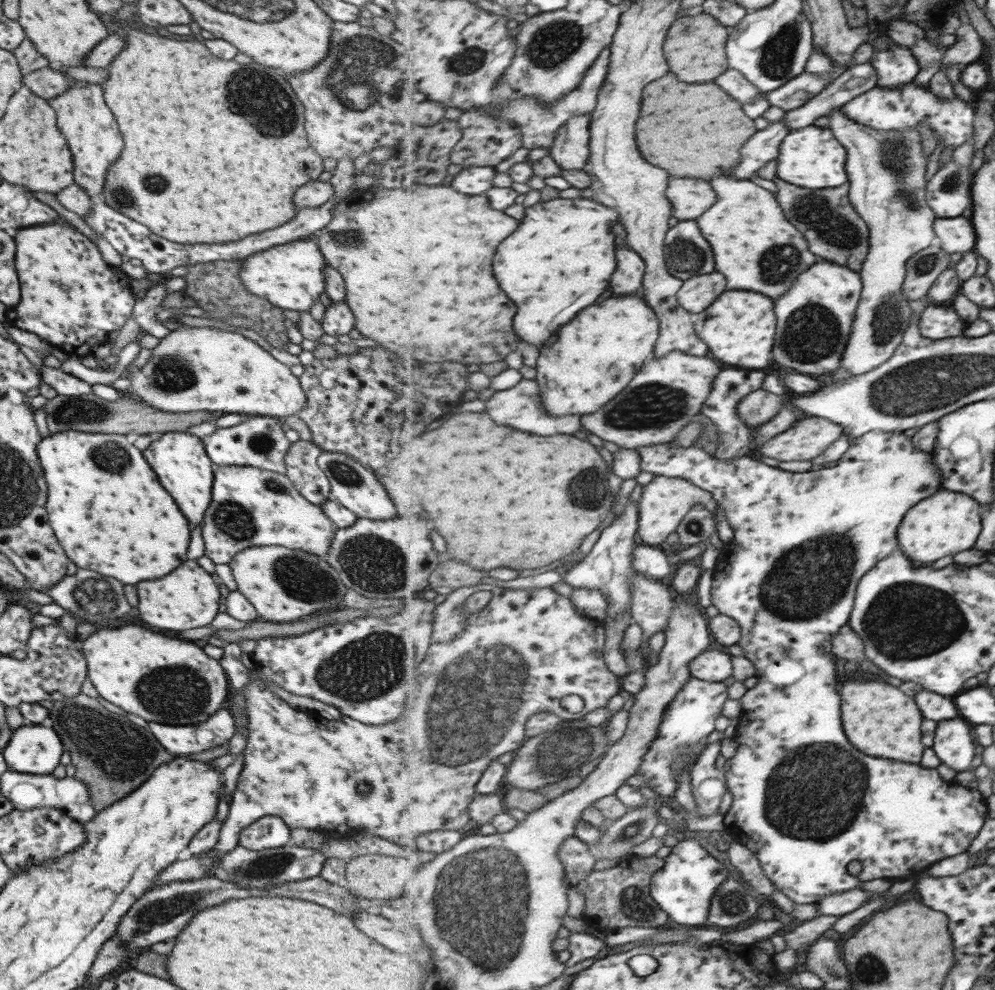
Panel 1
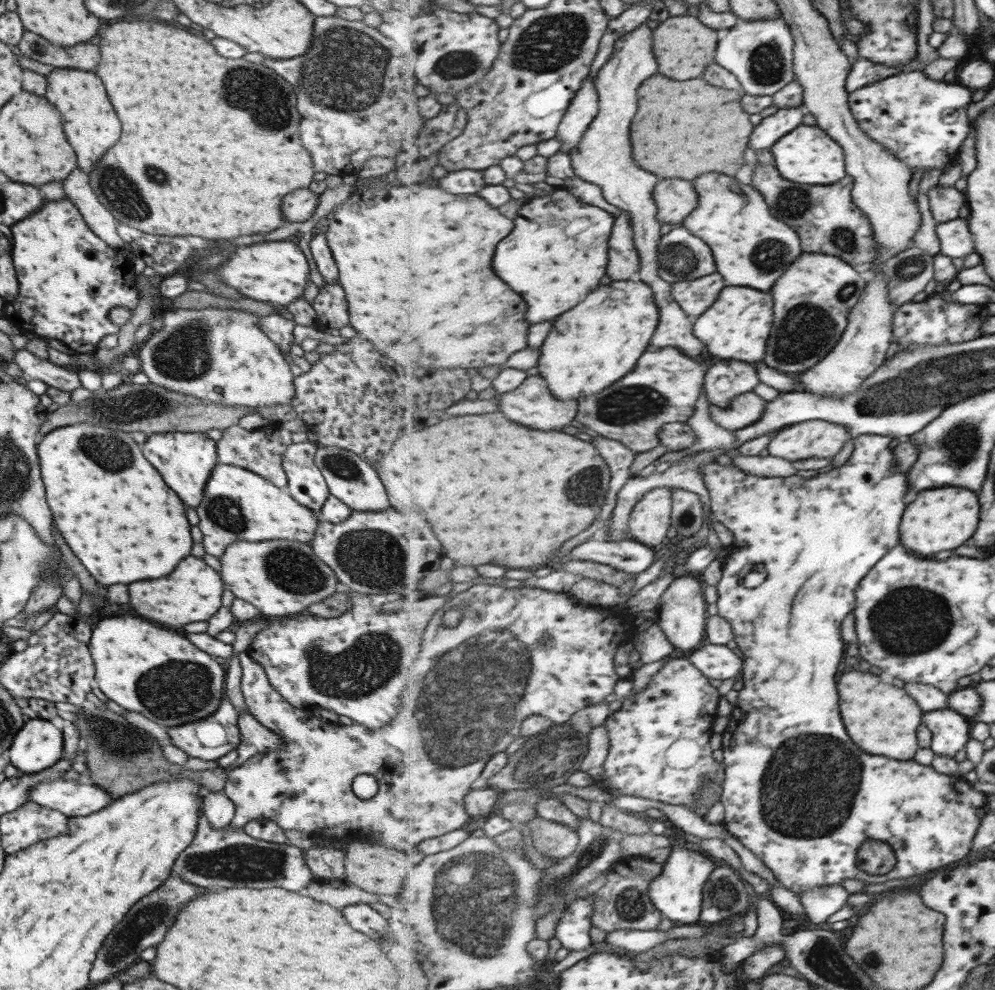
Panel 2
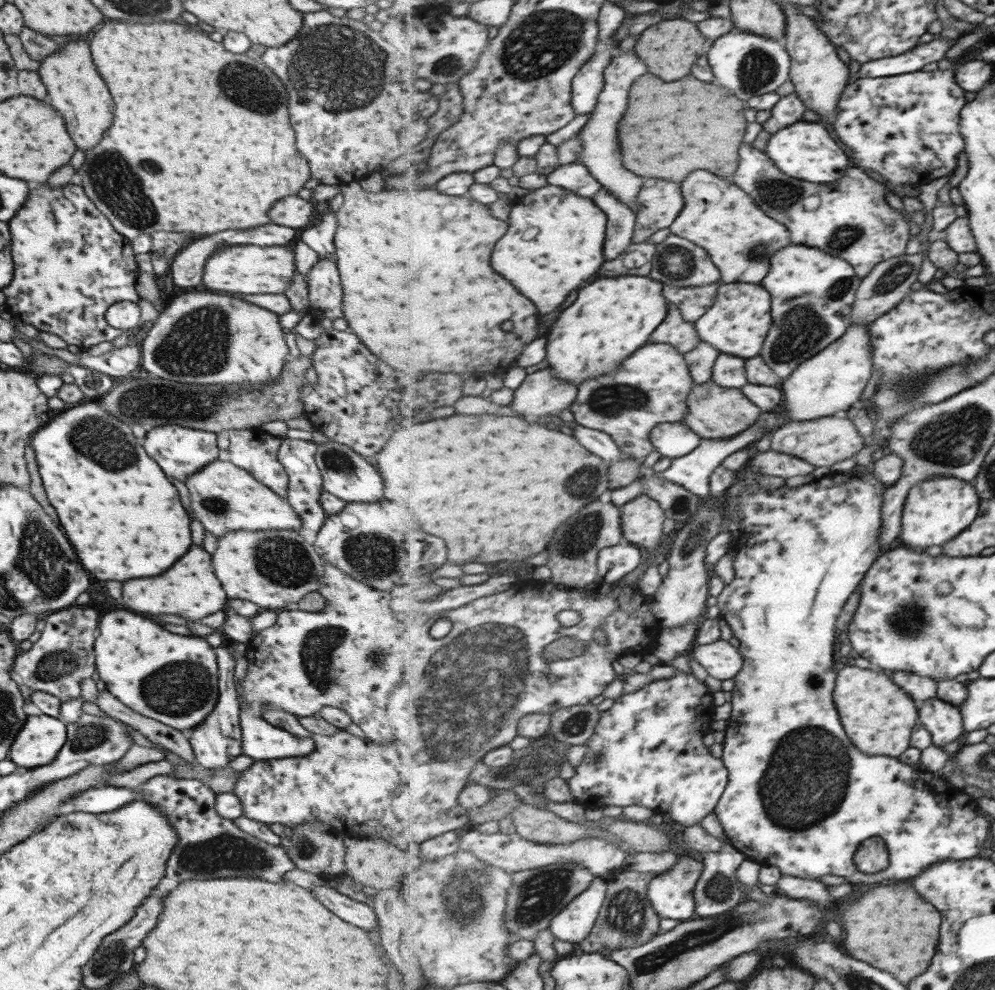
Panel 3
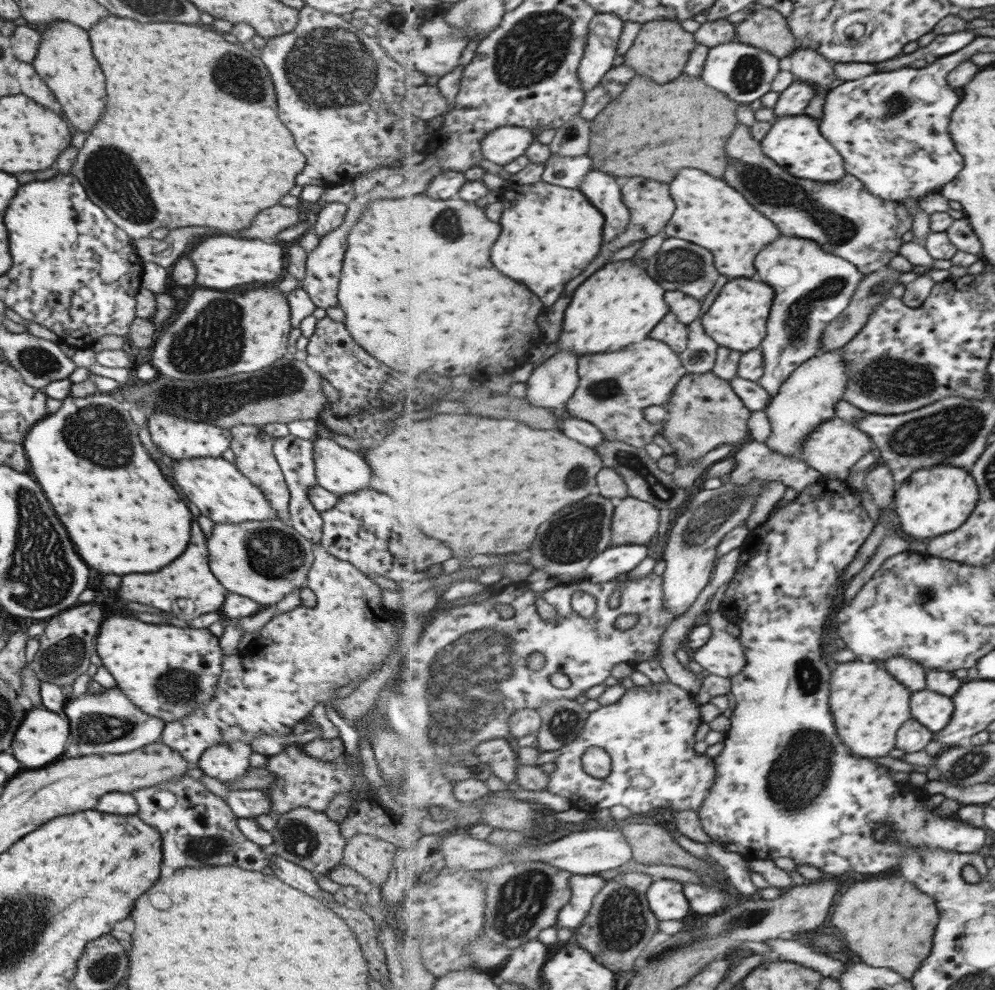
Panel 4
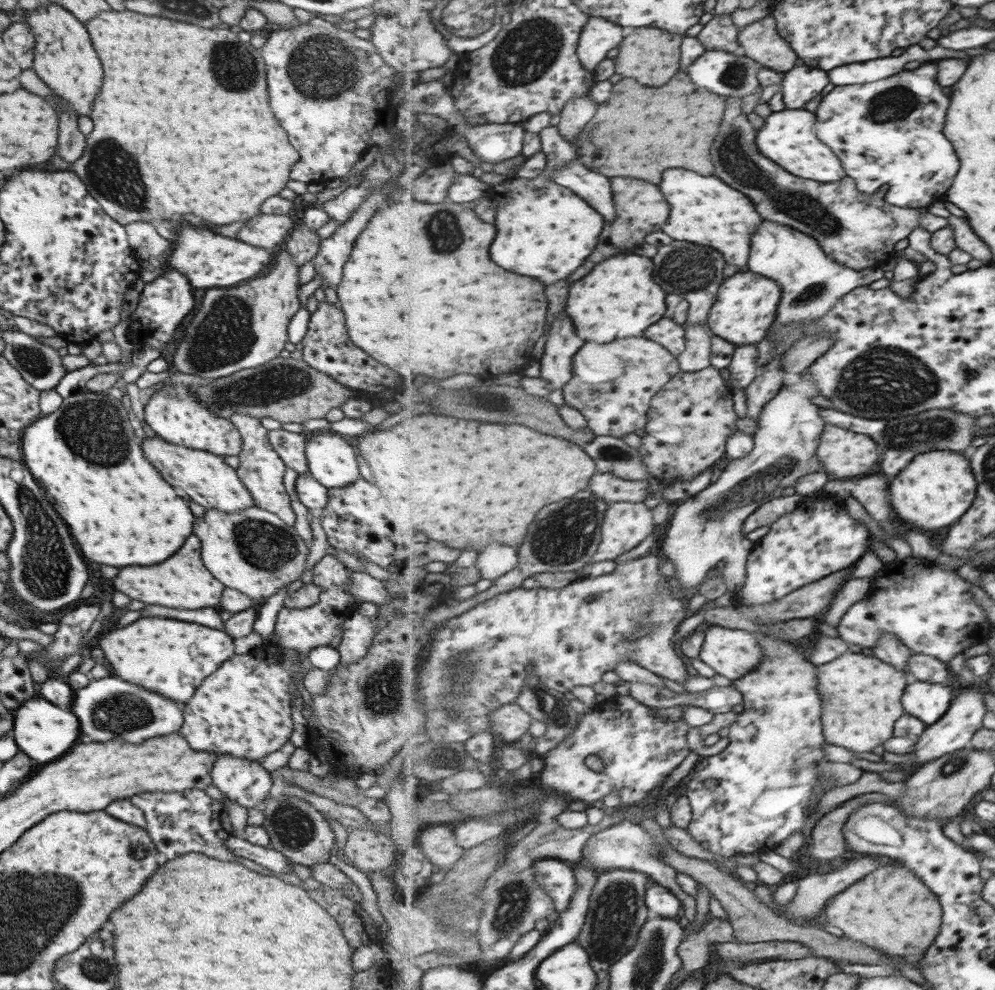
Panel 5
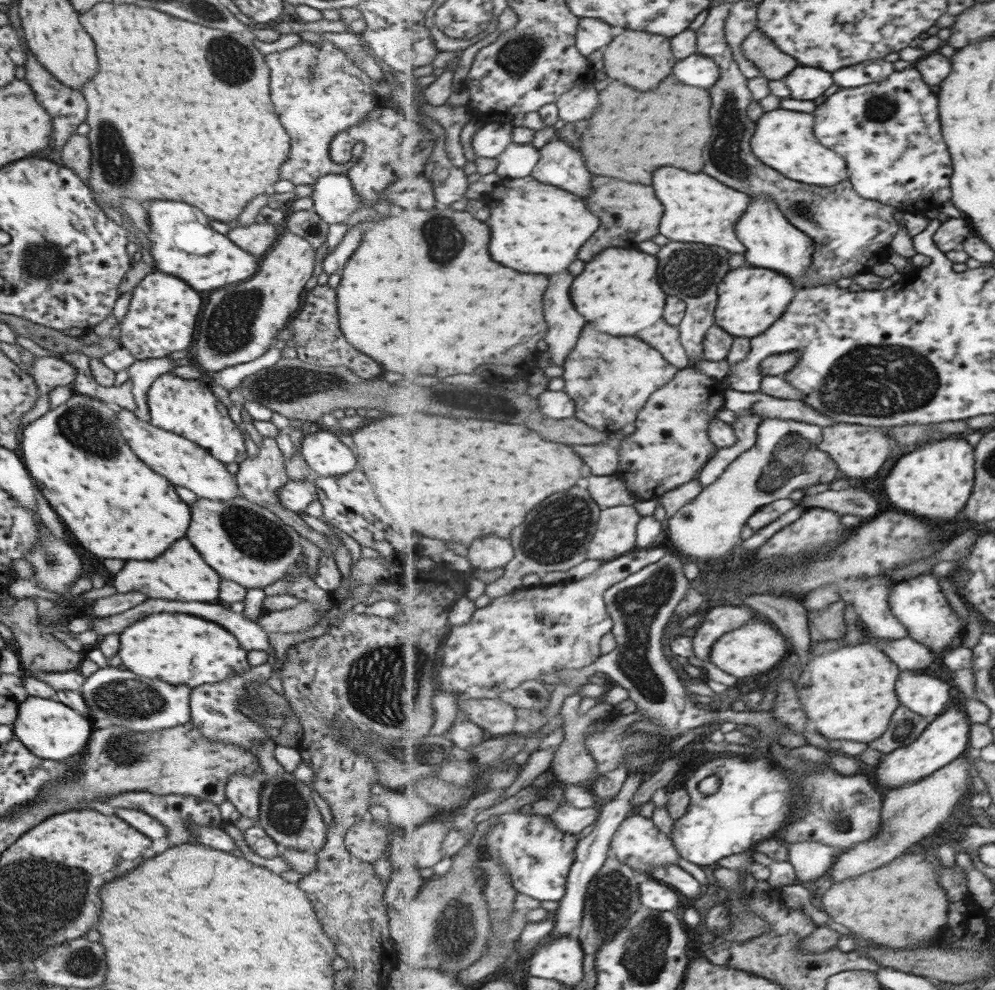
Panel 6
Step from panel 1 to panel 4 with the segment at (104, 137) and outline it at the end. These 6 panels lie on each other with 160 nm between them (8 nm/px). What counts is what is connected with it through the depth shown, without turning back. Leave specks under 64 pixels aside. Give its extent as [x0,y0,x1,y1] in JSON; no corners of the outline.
[31,21,105,133]

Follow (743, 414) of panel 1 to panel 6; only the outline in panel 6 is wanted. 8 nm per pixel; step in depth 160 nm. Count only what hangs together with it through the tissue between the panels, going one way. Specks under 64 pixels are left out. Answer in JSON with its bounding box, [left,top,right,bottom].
[616,367,728,501]

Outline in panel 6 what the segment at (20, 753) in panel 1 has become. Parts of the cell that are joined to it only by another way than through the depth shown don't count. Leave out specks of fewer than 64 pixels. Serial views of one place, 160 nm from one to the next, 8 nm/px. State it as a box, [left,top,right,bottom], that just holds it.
[12,695,91,760]

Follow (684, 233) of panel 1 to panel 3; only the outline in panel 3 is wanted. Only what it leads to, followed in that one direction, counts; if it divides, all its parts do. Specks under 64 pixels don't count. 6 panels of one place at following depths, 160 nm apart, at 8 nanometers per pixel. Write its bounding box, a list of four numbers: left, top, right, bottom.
[651,233,721,286]

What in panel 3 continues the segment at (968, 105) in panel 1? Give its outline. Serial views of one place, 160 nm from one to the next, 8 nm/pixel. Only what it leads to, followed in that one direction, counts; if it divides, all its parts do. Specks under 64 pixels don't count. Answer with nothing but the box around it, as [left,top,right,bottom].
[832,66,967,185]

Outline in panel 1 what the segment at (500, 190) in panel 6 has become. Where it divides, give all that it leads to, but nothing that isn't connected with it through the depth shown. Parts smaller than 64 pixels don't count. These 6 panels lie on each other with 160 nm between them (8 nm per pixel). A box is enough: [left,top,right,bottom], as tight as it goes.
[495,196,620,346]

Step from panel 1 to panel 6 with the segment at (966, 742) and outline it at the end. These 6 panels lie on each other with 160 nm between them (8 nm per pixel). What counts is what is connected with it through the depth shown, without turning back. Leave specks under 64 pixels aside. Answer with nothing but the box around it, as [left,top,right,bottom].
[896,672,951,719]

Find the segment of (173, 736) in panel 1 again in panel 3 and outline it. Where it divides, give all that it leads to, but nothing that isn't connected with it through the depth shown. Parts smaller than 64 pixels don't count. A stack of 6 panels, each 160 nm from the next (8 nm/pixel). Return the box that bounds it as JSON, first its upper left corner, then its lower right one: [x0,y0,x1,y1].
[185,641,241,768]

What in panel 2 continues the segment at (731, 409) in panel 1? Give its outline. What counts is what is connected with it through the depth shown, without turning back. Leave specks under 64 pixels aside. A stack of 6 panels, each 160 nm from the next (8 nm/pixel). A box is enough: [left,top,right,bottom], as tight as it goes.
[705,360,760,408]

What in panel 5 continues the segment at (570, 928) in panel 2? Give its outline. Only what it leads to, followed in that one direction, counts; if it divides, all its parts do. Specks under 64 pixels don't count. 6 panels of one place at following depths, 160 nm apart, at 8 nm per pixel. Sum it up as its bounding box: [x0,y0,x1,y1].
[534,857,577,913]

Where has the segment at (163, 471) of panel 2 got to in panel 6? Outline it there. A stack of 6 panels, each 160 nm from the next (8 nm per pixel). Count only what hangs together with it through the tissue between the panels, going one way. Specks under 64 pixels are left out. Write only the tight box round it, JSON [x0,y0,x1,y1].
[146,374,248,464]

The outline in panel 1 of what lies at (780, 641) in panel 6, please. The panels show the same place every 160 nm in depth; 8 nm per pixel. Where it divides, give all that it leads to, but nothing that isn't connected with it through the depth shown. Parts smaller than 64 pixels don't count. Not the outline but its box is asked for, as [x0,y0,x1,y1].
[690,646,734,682]

